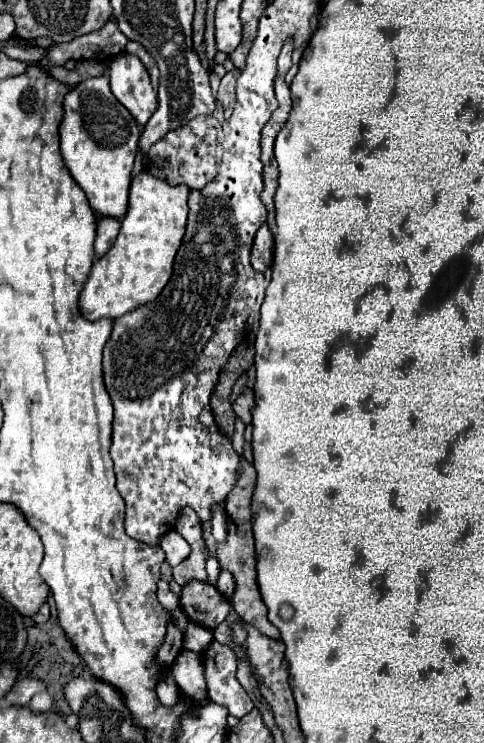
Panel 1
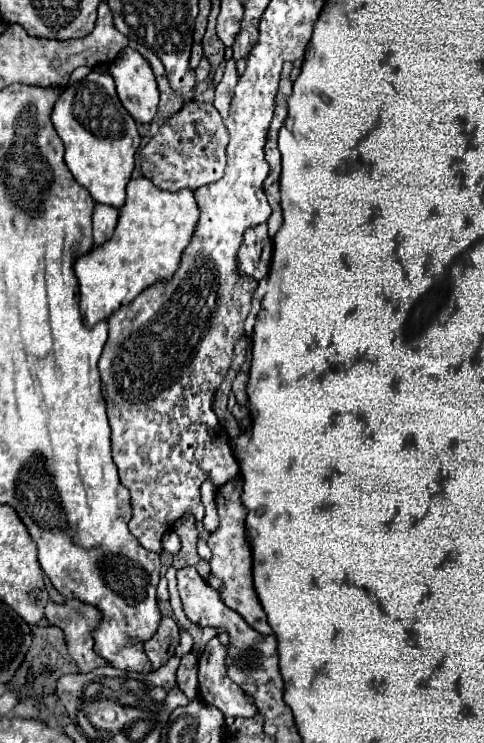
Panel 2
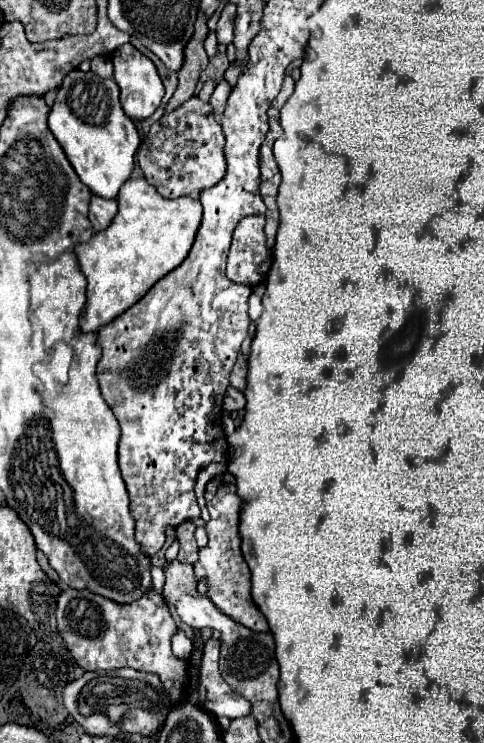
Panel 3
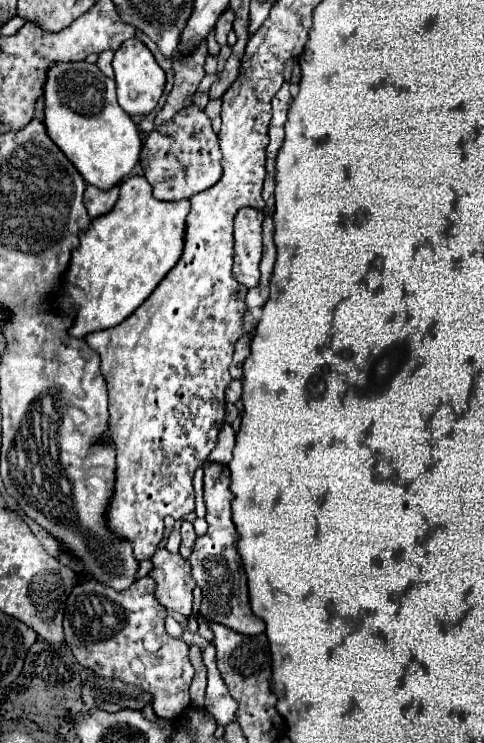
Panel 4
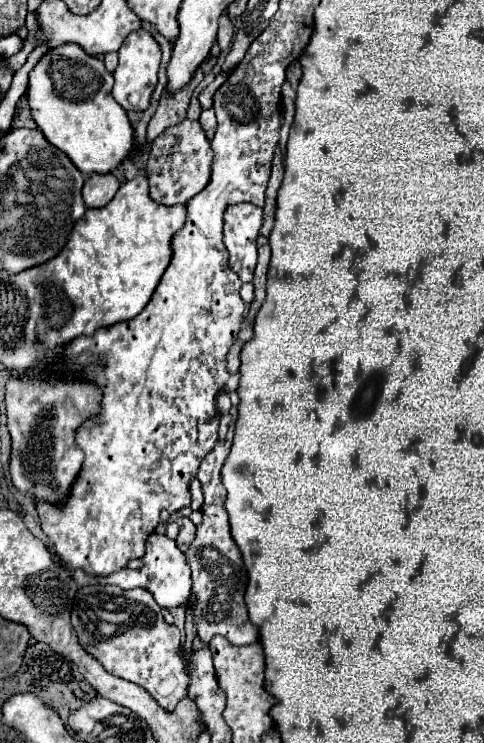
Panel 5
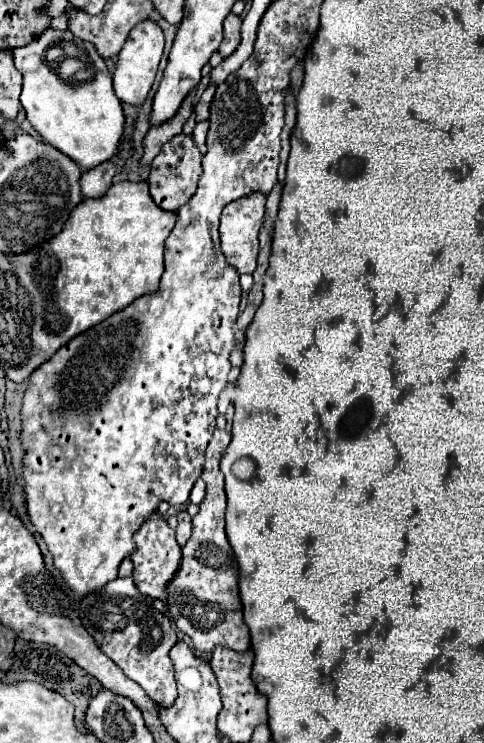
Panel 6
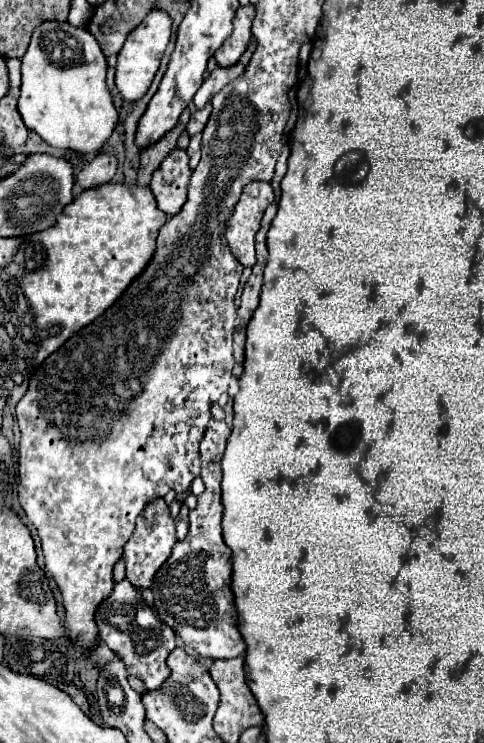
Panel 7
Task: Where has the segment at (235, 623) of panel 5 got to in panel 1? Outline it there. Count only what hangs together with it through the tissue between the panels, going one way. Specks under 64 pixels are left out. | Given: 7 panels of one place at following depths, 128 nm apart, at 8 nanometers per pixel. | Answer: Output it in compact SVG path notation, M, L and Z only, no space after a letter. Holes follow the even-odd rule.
M240 456L240 472L236 476L236 484L230 490L230 494L226 496L226 502L224 502L224 508L226 508L226 514L228 514L228 526L226 526L228 534L226 534L224 542L216 544L216 558L220 562L220 568L228 570L234 576L236 590L234 590L234 596L232 596L232 606L234 606L236 614L240 618L244 618L244 622L256 626L262 634L266 634L270 638L280 638L278 628L274 624L270 624L268 618L266 618L268 610L266 610L266 606L260 598L258 584L256 584L256 554L254 554L252 512L250 512L250 500L252 500L252 492L254 492L254 478L256 478L254 466L244 456Z

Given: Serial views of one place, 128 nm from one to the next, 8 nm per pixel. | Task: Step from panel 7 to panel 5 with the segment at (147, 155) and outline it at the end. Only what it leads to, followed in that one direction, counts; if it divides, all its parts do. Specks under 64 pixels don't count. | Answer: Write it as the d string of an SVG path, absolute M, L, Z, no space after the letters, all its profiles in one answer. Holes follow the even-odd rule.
M198 70L198 72L194 74L194 78L190 80L190 84L184 86L180 92L174 92L174 94L164 92L164 94L162 94L160 106L158 106L156 114L152 116L152 120L150 120L150 124L148 124L148 132L146 132L146 140L148 140L150 144L152 144L166 128L176 126L176 124L180 124L180 122L186 118L186 110L188 110L192 92L194 92L194 88L200 84L200 80L202 80L202 70Z

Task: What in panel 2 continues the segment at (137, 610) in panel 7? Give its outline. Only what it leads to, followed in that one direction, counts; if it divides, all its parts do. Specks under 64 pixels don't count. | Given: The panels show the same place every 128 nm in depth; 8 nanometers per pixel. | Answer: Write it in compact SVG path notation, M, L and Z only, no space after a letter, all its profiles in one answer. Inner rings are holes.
M70 598L64 600L64 604L48 602L44 614L50 624L64 630L70 656L76 660L76 666L82 672L92 672L94 668L108 664L108 660L94 652L94 632L104 620L96 606ZM162 616L156 634L144 642L144 650L152 662L152 668L160 668L174 656L178 638L180 638L180 628L176 620L170 616Z

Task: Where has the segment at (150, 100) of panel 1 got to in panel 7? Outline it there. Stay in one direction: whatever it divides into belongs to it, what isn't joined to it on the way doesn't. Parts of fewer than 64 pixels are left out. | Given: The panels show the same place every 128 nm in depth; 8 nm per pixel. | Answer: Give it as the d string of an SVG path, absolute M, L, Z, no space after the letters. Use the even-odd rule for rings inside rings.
M154 8L128 34L122 50L118 52L118 64L116 64L116 88L120 90L124 100L134 102L134 100L140 100L148 92L148 88L150 88L150 84L154 80L154 74L156 74L158 66L160 66L162 54L164 54L164 50L168 46L170 28L172 28L172 18L166 12Z

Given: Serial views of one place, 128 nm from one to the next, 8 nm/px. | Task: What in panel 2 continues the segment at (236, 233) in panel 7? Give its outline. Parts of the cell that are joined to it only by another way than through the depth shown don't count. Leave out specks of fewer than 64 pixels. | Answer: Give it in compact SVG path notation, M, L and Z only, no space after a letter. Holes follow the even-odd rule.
M258 224L244 232L242 246L238 250L238 274L262 280L268 274L272 256L272 240L268 238L266 224Z

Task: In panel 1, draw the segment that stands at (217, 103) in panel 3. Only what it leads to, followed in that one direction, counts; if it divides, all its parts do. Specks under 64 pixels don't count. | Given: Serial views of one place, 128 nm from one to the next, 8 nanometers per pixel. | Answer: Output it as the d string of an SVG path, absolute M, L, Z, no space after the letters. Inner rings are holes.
M236 68L226 72L222 82L220 82L220 88L218 88L216 100L224 106L224 116L226 118L232 114L232 108L234 108L234 86L236 86L238 76L240 76L240 70L236 70Z

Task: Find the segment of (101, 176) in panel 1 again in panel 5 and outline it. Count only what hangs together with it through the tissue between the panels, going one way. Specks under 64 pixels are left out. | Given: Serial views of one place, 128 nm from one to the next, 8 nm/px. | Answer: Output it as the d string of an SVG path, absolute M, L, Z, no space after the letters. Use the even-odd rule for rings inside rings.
M62 44L48 50L30 72L26 100L34 122L50 140L50 144L62 150L84 174L110 172L130 154L132 148L132 126L128 122L124 108L112 98L112 84L114 78L104 68L104 62L86 54L78 44Z

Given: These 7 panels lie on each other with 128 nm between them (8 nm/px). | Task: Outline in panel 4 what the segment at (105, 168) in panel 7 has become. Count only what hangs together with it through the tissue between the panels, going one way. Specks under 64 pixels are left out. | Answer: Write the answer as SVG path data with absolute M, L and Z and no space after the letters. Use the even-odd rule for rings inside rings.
M88 184L84 190L84 204L88 208L90 218L96 218L96 216L110 212L116 198L118 198L118 186L110 188L110 190L100 190L100 188Z

